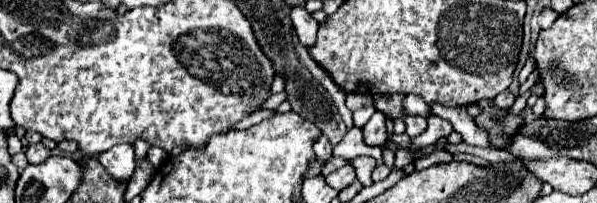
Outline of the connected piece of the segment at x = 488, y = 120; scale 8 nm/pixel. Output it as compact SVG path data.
M482 100L478 106L482 112L474 118L476 126L490 134L492 148L506 150L510 146L510 138L514 138L514 134L524 126L524 118L520 114L510 114L506 108L494 108L492 100Z

